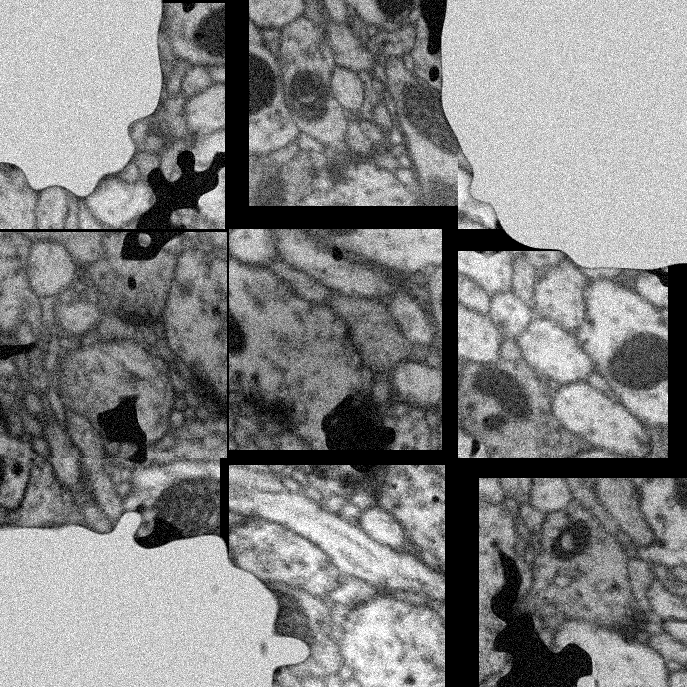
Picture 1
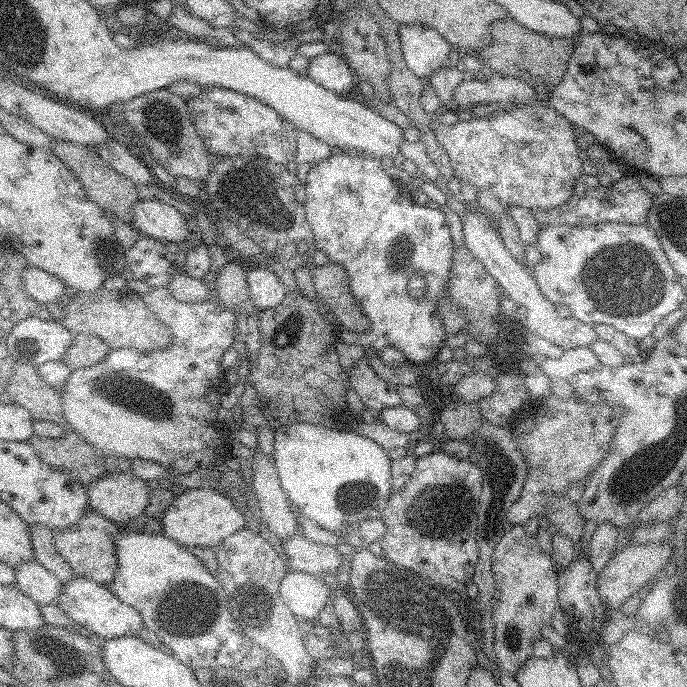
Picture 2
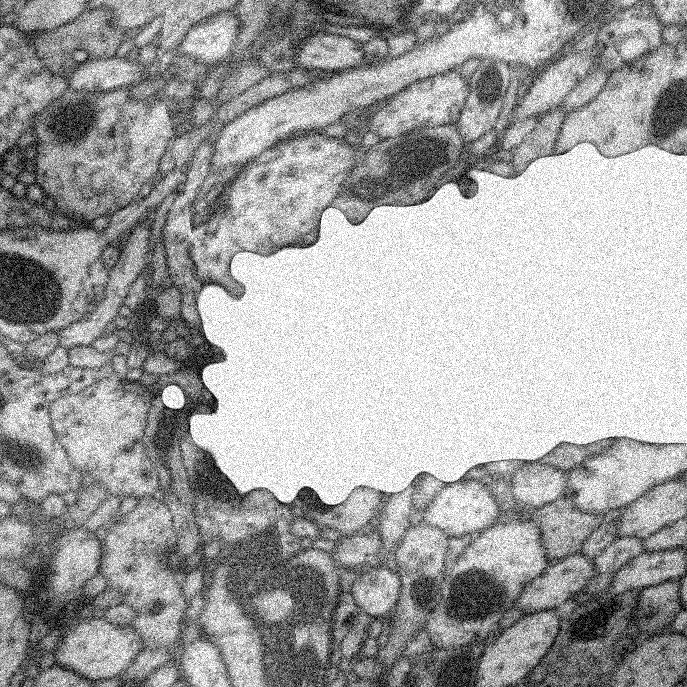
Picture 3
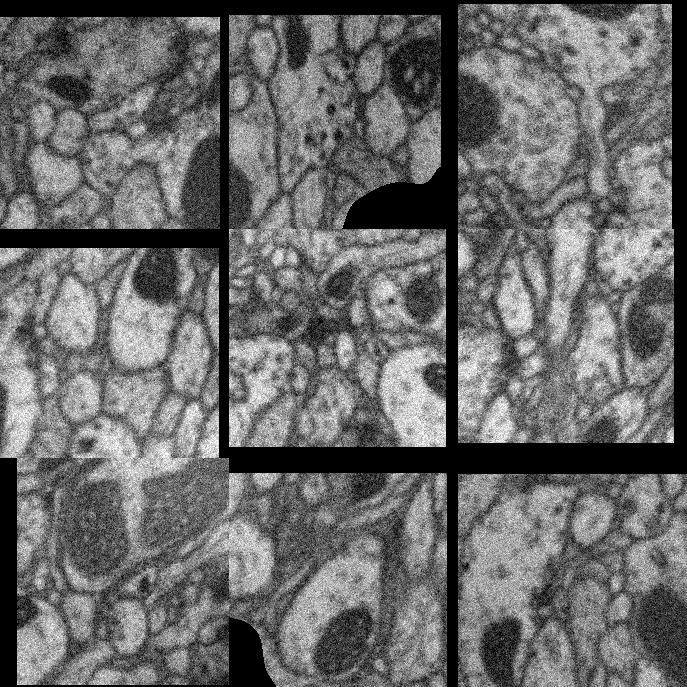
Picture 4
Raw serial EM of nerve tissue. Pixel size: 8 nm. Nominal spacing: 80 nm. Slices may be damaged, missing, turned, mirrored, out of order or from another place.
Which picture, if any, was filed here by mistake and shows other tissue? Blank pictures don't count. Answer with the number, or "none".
none

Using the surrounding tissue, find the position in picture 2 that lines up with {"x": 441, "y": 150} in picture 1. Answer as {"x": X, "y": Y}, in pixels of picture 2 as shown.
{"x": 403, "y": 638}

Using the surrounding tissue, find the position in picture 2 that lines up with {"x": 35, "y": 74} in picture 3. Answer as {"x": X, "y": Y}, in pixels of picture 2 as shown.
{"x": 573, "y": 83}

